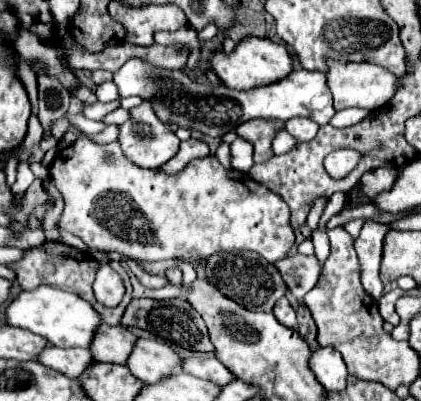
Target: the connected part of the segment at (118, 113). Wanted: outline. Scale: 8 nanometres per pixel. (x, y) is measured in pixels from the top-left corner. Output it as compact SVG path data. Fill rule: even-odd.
M118 108L112 111L111 113L107 114L102 121L107 125L117 125L121 126L121 124L124 124L127 120L129 120L130 116L127 113L127 110L124 108Z

